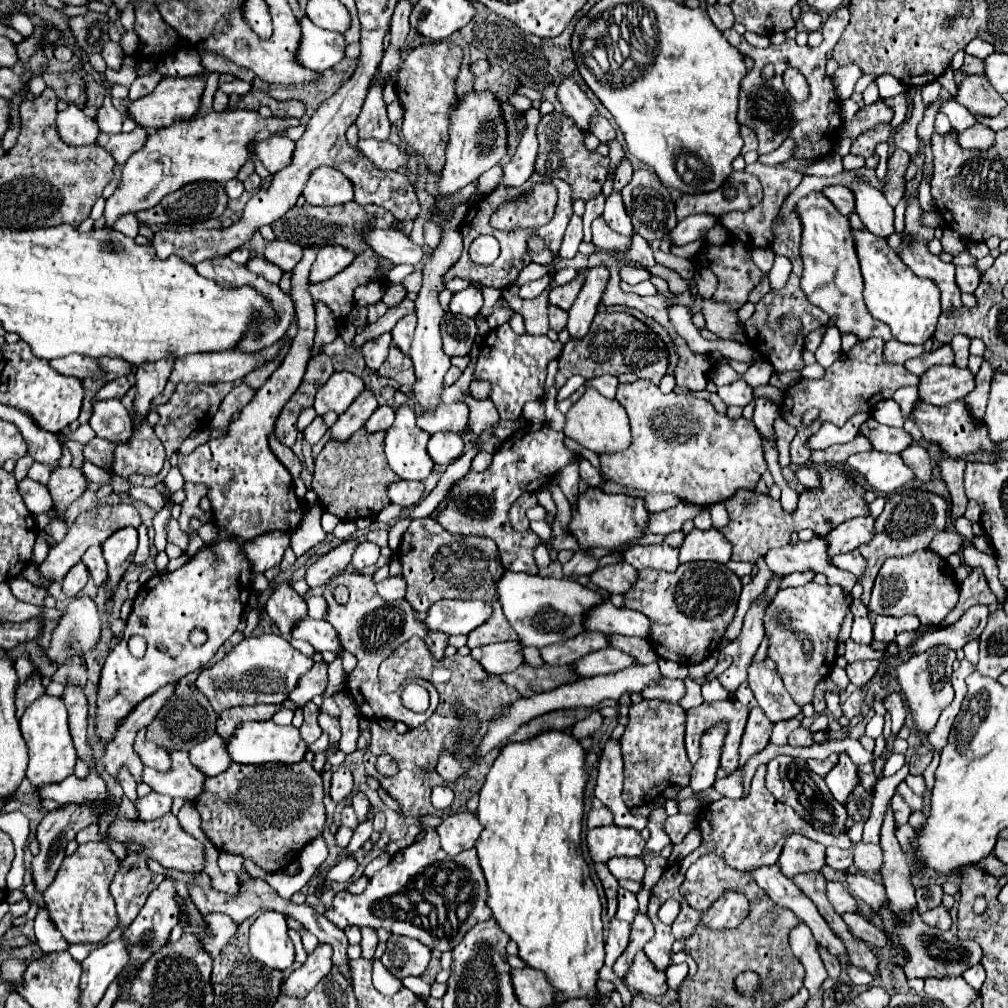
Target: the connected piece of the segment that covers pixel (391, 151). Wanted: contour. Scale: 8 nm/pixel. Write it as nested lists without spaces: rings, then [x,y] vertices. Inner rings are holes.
[[[360,140],[358,148],[366,154],[366,158],[376,166],[384,170],[396,170],[406,164],[406,154],[398,150],[392,142],[380,142],[380,140]]]

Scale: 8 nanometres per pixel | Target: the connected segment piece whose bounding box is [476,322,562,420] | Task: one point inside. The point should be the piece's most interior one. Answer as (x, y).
(516, 364)

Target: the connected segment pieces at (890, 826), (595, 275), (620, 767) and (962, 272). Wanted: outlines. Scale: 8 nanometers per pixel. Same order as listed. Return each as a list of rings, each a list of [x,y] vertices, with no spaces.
[[[888,808],[884,816],[884,824],[882,824],[882,838],[880,838],[880,846],[884,850],[884,866],[880,874],[884,880],[886,896],[892,904],[892,912],[900,914],[900,912],[912,910],[916,906],[916,898],[914,898],[914,886],[908,874],[910,872],[908,860],[894,832],[896,832],[896,824],[892,816],[892,808]]]
[[[604,266],[586,270],[584,286],[582,286],[576,302],[572,304],[572,308],[568,312],[570,318],[568,318],[566,328],[568,328],[572,338],[582,338],[588,332],[590,322],[598,310],[600,298],[608,286],[608,278],[610,278],[610,272]]]
[[[608,740],[600,756],[600,772],[594,794],[612,810],[614,824],[641,831],[646,828],[648,818],[640,815],[630,816],[628,806],[622,800],[622,780],[624,780],[624,760],[620,744],[616,740]]]
[[[958,266],[956,268],[956,284],[962,292],[974,292],[980,284],[980,272],[974,266]]]

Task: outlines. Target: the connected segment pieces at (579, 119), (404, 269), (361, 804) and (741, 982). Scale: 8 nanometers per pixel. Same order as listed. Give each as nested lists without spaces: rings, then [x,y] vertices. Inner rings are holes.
[[[562,78],[556,88],[556,98],[560,100],[564,112],[578,124],[580,130],[588,130],[590,116],[594,112],[594,104],[586,96],[586,92],[570,78]]]
[[[404,264],[404,265],[396,265],[389,273],[388,273],[388,284],[396,285],[402,283],[405,276],[411,274],[413,272],[413,266]]]
[[[360,792],[360,794],[356,794],[354,796],[354,810],[356,810],[356,816],[358,816],[358,822],[364,822],[364,820],[368,820],[368,806],[370,806],[370,802],[368,802],[368,798]]]
[[[744,972],[744,974],[738,974],[736,976],[736,992],[740,996],[746,996],[746,998],[754,998],[758,992],[760,992],[760,978],[758,974],[752,974],[752,972]]]

